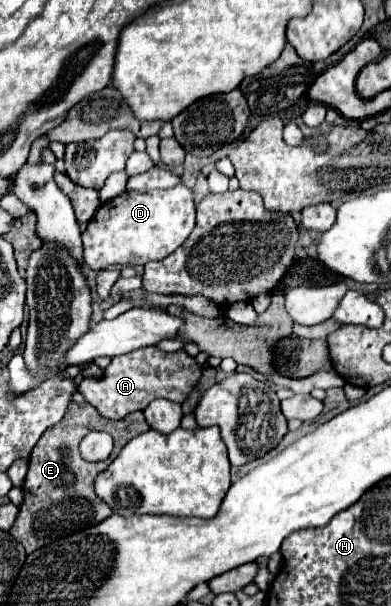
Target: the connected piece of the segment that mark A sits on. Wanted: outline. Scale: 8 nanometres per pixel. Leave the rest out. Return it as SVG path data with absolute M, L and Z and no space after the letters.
M142 347L132 353L124 353L120 357L112 357L112 363L104 369L102 379L82 379L78 391L84 399L100 411L106 419L122 419L132 411L144 411L154 399L170 399L182 403L192 387L198 383L202 367L194 363L186 351L164 353L156 347Z

